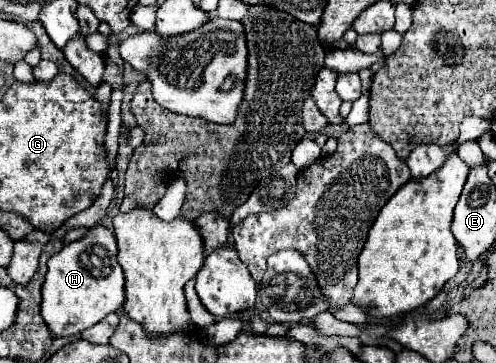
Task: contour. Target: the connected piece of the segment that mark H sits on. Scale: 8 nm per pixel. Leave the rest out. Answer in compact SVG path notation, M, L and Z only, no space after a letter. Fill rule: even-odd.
M98 224L94 228L88 228L88 234L76 242L66 244L58 254L54 254L48 260L48 272L46 280L42 284L42 318L48 324L48 330L52 336L74 336L82 330L98 324L102 318L106 318L112 312L118 312L124 302L124 270L120 268L116 260L116 238L114 234Z

